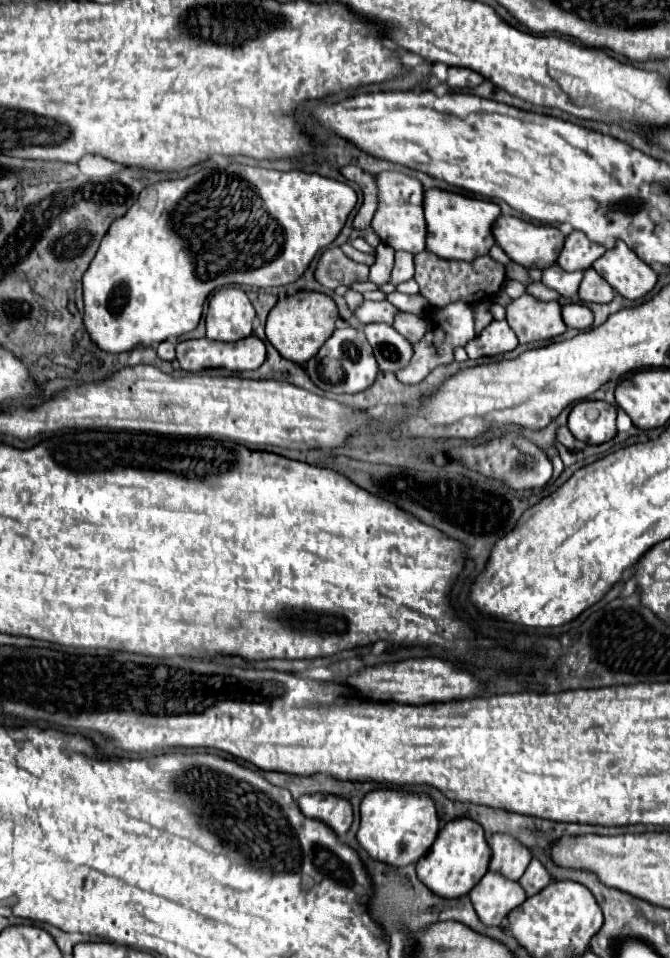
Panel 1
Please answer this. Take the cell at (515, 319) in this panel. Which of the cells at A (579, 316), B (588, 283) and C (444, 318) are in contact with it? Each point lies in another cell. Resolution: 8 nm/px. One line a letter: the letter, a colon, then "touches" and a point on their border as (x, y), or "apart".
A: touches (562, 317)
B: apart
C: apart

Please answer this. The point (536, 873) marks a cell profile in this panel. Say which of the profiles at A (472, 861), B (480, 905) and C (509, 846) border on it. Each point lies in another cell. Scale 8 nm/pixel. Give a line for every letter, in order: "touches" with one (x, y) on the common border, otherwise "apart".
A: apart
B: touches (523, 888)
C: touches (525, 869)

